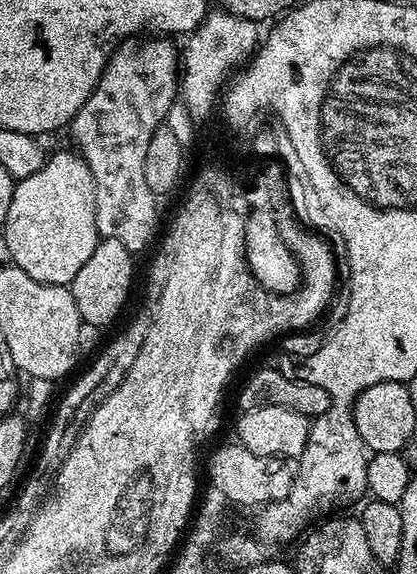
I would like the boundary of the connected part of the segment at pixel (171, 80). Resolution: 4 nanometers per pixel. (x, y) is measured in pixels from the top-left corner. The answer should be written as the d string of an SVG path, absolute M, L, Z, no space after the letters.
M154 35L154 36L151 36L151 37L154 37L154 38L152 38L152 39L151 39L151 41L138 41L138 40L142 40L142 39L130 39L130 40L127 40L127 41L126 41L126 42L125 42L125 43L122 43L122 44L119 44L119 45L118 45L118 46L117 46L117 48L115 48L115 50L114 50L114 52L113 52L113 53L111 53L111 54L110 54L110 62L109 62L109 63L108 63L108 64L107 64L107 65L106 65L106 66L105 66L105 67L104 67L104 71L103 71L103 72L102 72L102 74L101 74L101 75L100 75L100 79L99 79L99 80L98 80L98 82L97 82L97 83L96 83L96 87L95 87L95 88L94 88L94 90L93 90L93 91L92 91L92 93L91 93L91 94L90 94L90 95L88 95L88 99L87 99L87 100L86 100L86 101L85 101L85 103L83 103L83 105L82 105L82 106L81 106L81 107L80 107L80 111L76 111L76 115L75 115L75 116L74 116L74 117L73 117L73 119L71 119L71 121L70 121L70 124L69 124L69 126L68 126L68 134L69 134L69 133L70 133L70 137L71 137L71 139L72 139L72 140L74 140L74 145L75 145L75 146L74 146L74 145L73 145L73 148L74 148L74 149L75 149L75 150L77 150L77 152L78 152L78 153L79 153L79 154L80 154L80 155L81 155L81 156L82 156L82 157L83 157L83 159L85 159L85 161L86 161L86 163L87 163L87 165L88 165L88 171L92 171L92 179L93 179L93 180L94 180L94 186L95 186L95 187L96 187L96 227L97 227L97 228L98 228L98 235L99 235L99 238L103 238L103 237L107 237L107 238L108 238L108 239L117 239L117 241L119 241L119 243L124 243L124 247L128 247L128 251L129 251L129 252L130 252L130 253L133 253L133 254L135 254L135 255L138 255L138 254L141 254L141 253L140 253L140 251L141 251L141 249L146 249L146 248L148 248L148 249L147 249L147 250L149 250L149 249L150 249L150 248L151 248L151 245L152 245L152 242L153 242L153 241L154 241L154 240L155 240L155 237L156 237L156 234L157 234L157 233L158 233L158 232L159 232L159 229L158 229L158 201L159 201L159 198L158 198L158 197L157 197L157 196L156 196L156 195L155 195L155 194L154 194L154 192L153 192L153 191L152 191L152 187L148 187L148 183L147 183L147 181L146 181L146 180L144 180L144 155L148 155L148 142L150 142L150 140L152 140L152 135L153 135L153 134L154 134L154 133L155 133L155 132L156 132L156 131L157 131L157 129L161 129L161 128L163 128L163 125L164 125L164 122L165 122L165 121L162 121L162 120L164 120L164 119L165 119L165 117L166 117L166 116L168 116L168 115L169 115L169 113L170 113L170 108L172 108L172 107L173 107L173 105L174 105L174 101L175 101L175 105L176 105L176 98L177 98L177 97L178 97L178 96L179 96L179 93L180 93L180 49L179 49L179 46L178 46L178 45L177 45L177 44L176 44L176 45L175 45L175 46L174 46L174 45L173 45L173 43L172 43L172 42L170 42L170 41L173 41L173 40L170 40L170 39L167 39L167 38L166 38L166 37L165 37L165 36L162 36L162 35Z

